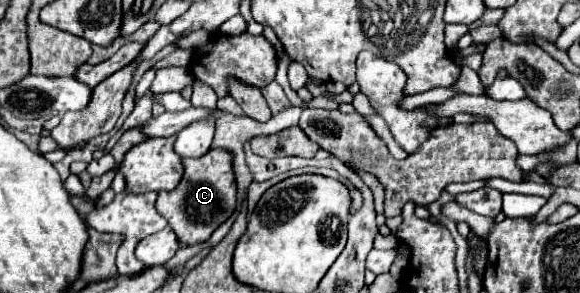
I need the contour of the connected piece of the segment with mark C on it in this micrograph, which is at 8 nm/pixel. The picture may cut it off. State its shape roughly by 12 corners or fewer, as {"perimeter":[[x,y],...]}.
{"perimeter":[[231,155],[183,159],[157,197],[181,245],[203,243],[235,211]]}

